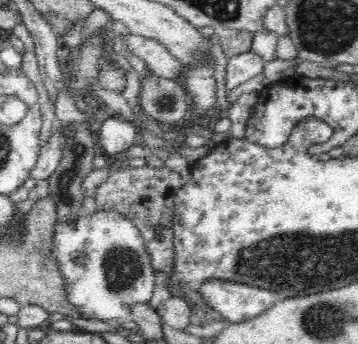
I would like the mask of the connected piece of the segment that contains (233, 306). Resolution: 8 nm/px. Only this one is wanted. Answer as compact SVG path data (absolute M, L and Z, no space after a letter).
M224 280L206 281L198 289L206 302L230 323L248 321L270 309L281 298L266 289Z

